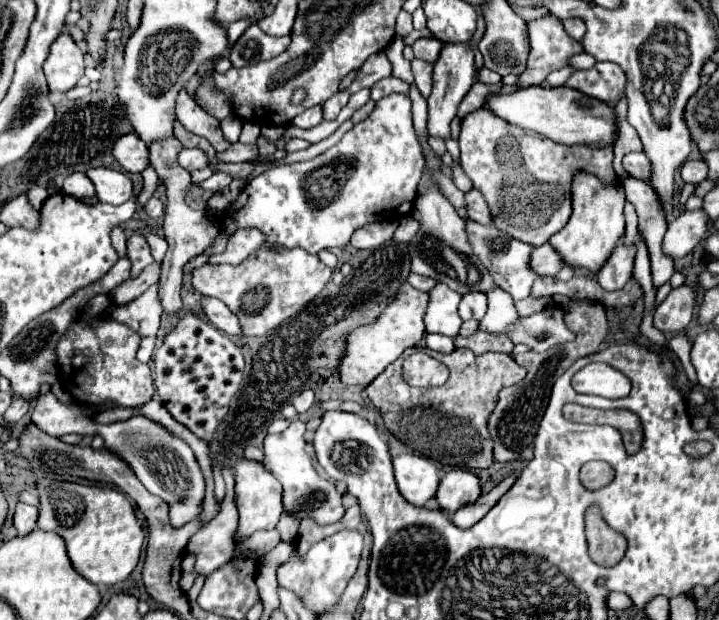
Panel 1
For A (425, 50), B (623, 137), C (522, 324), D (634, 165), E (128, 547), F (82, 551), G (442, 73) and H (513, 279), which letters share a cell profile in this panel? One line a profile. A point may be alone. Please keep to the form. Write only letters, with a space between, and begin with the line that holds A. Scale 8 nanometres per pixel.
A
B
C
D
E F
G
H

